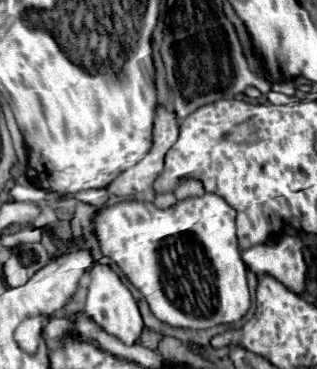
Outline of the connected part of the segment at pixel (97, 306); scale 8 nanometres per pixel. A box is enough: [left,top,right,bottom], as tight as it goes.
[69,262,144,344]

